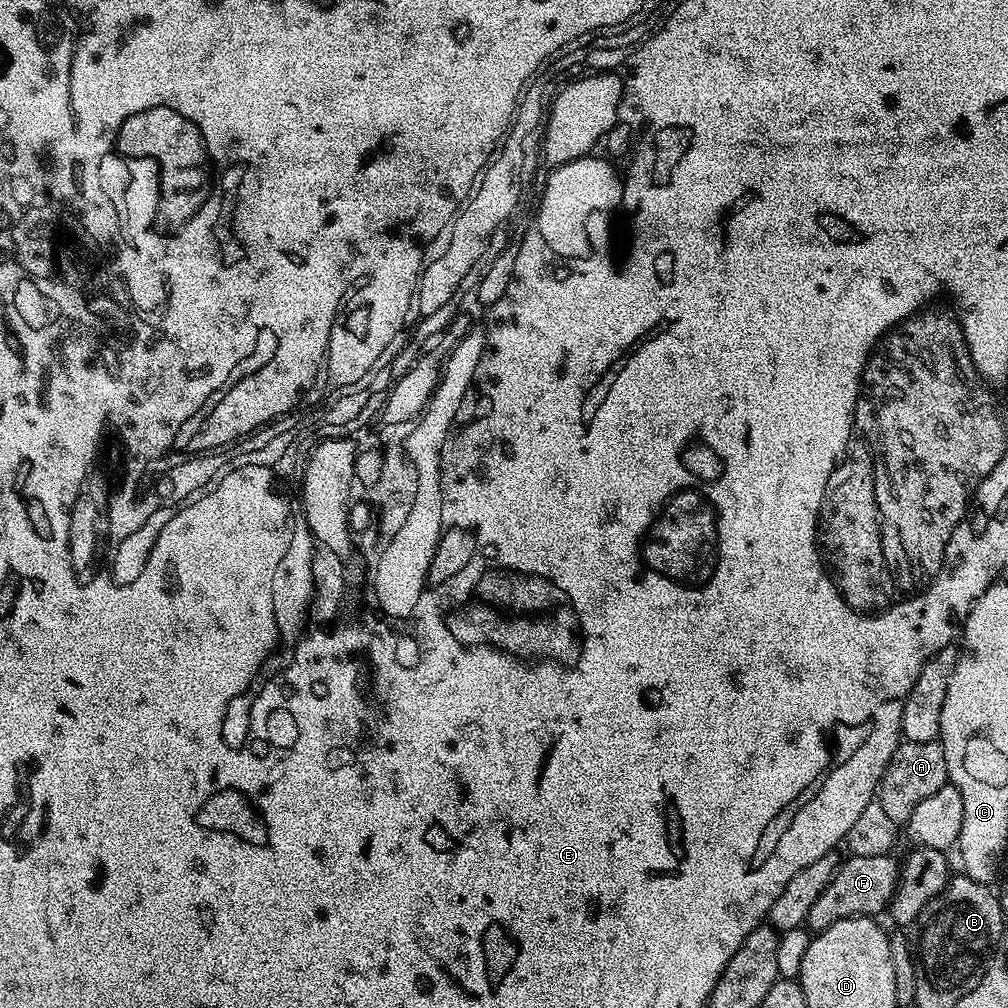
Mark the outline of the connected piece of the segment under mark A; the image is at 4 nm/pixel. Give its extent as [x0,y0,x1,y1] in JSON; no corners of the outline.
[878,739,948,825]

